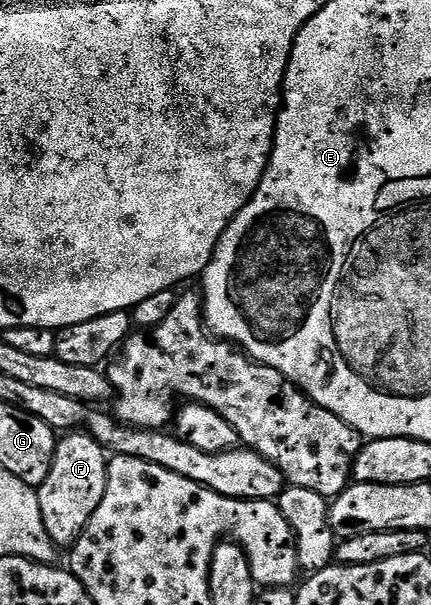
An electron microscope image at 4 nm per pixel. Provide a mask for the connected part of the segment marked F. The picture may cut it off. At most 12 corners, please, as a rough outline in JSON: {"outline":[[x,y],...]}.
{"outline":[[85,431],[56,440],[37,486],[56,547],[75,545],[107,486],[105,450]]}

